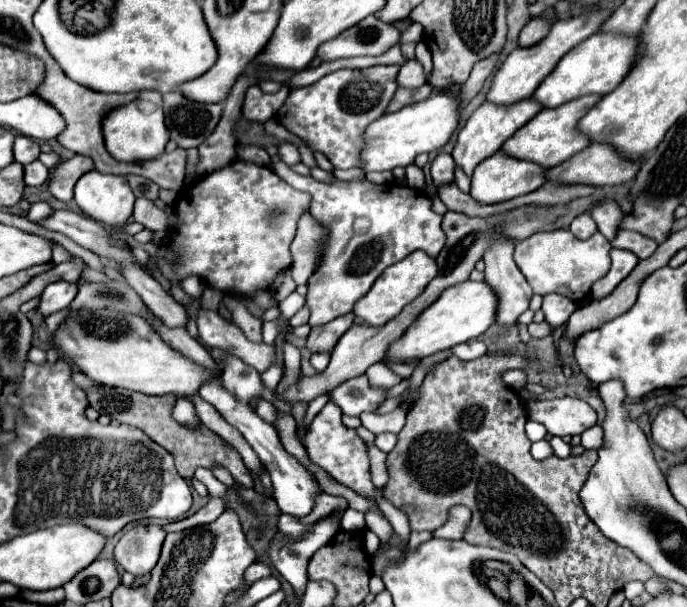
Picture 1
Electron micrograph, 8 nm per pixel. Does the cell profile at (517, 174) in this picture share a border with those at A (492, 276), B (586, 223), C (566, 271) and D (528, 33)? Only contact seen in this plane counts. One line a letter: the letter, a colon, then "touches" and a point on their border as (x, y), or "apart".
A: apart
B: apart
C: apart
D: apart

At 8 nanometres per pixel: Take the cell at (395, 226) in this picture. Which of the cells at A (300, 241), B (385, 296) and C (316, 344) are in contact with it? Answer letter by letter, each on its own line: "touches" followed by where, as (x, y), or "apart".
A: touches (321, 242)
B: touches (387, 267)
C: touches (331, 320)

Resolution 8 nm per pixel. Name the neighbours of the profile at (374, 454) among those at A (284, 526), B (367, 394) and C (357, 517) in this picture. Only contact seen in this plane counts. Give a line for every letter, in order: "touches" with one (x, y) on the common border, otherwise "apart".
A: apart
B: apart
C: apart

